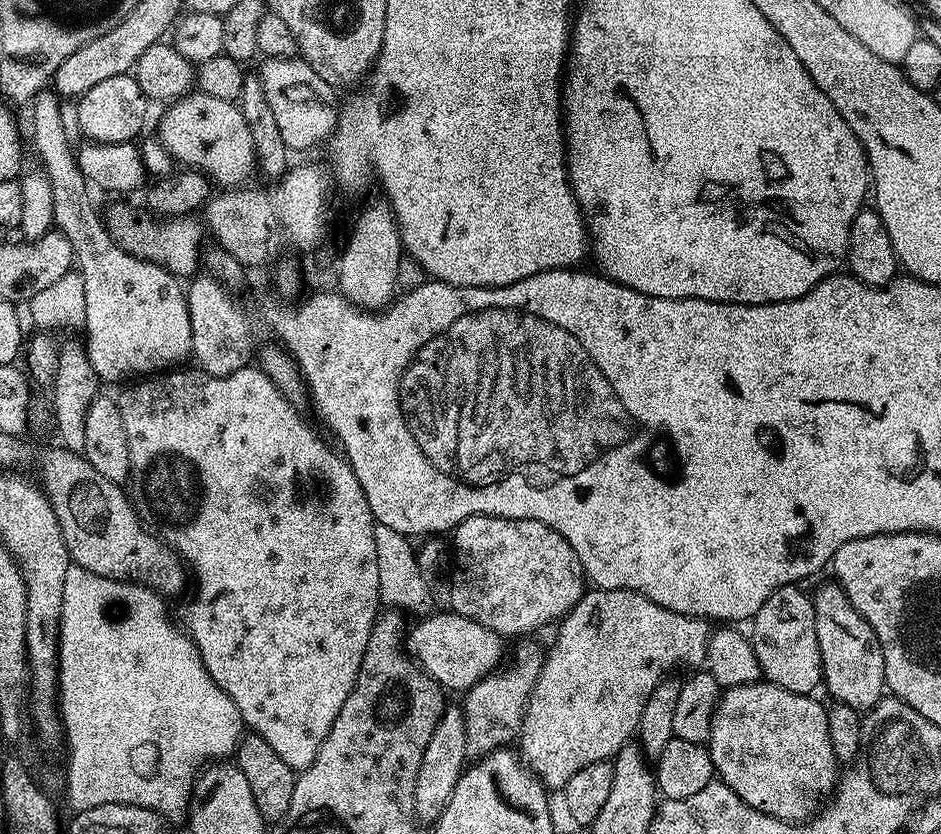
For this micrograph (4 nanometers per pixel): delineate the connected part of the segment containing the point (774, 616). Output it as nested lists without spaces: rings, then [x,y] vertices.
[[[800,586],[780,588],[756,611],[751,621],[752,632],[750,631],[752,649],[758,658],[763,679],[767,683],[776,684],[779,688],[785,688],[788,692],[795,692],[797,696],[815,693],[815,688],[819,689],[822,684],[820,651],[816,637],[816,610],[813,601],[811,599],[808,601],[808,596],[802,589]]]

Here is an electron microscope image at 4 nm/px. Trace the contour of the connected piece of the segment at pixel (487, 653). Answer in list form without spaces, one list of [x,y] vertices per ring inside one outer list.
[[[451,610],[440,612],[437,616],[428,616],[425,620],[418,621],[413,628],[409,627],[406,632],[407,655],[419,667],[421,664],[441,689],[448,691],[449,688],[457,694],[467,692],[482,677],[497,671],[505,659],[504,644],[505,641],[494,630],[482,626],[476,620],[457,616]]]

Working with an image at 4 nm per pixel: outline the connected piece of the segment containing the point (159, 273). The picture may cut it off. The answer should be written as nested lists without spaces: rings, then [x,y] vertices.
[[[37,99],[27,109],[28,121],[22,124],[22,132],[25,137],[32,136],[32,146],[40,158],[39,165],[49,178],[50,191],[53,194],[53,225],[70,242],[75,267],[79,269],[85,283],[86,308],[82,333],[84,348],[88,351],[87,367],[101,381],[109,380],[110,383],[116,384],[119,380],[128,382],[145,374],[156,374],[161,370],[183,365],[180,363],[186,358],[189,359],[192,350],[192,323],[188,313],[188,298],[181,281],[161,264],[152,264],[148,260],[131,256],[113,240],[111,232],[102,223],[102,218],[100,222],[99,214],[92,209],[92,204],[88,201],[90,185],[76,165],[74,148],[68,145],[60,108],[54,101],[44,99]]]

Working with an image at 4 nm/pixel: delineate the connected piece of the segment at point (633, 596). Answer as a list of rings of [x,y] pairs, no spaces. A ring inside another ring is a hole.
[[[603,590],[585,591],[584,595],[580,597],[580,601],[570,609],[568,615],[559,621],[558,627],[560,629],[556,632],[556,641],[553,642],[552,649],[546,652],[543,657],[540,673],[534,682],[531,694],[528,695],[528,701],[524,707],[524,717],[520,720],[518,729],[518,744],[520,740],[518,752],[523,763],[525,765],[544,764],[544,784],[546,787],[556,788],[556,790],[563,789],[564,784],[570,782],[570,778],[574,778],[574,774],[578,774],[583,768],[589,768],[592,764],[611,761],[620,751],[620,747],[629,743],[637,735],[644,703],[650,698],[652,691],[662,683],[665,677],[672,674],[675,668],[699,669],[705,663],[704,655],[708,649],[708,637],[710,635],[709,621],[701,617],[683,616],[677,612],[672,612],[669,608],[663,608],[654,602],[650,602],[637,592],[606,592]]]

